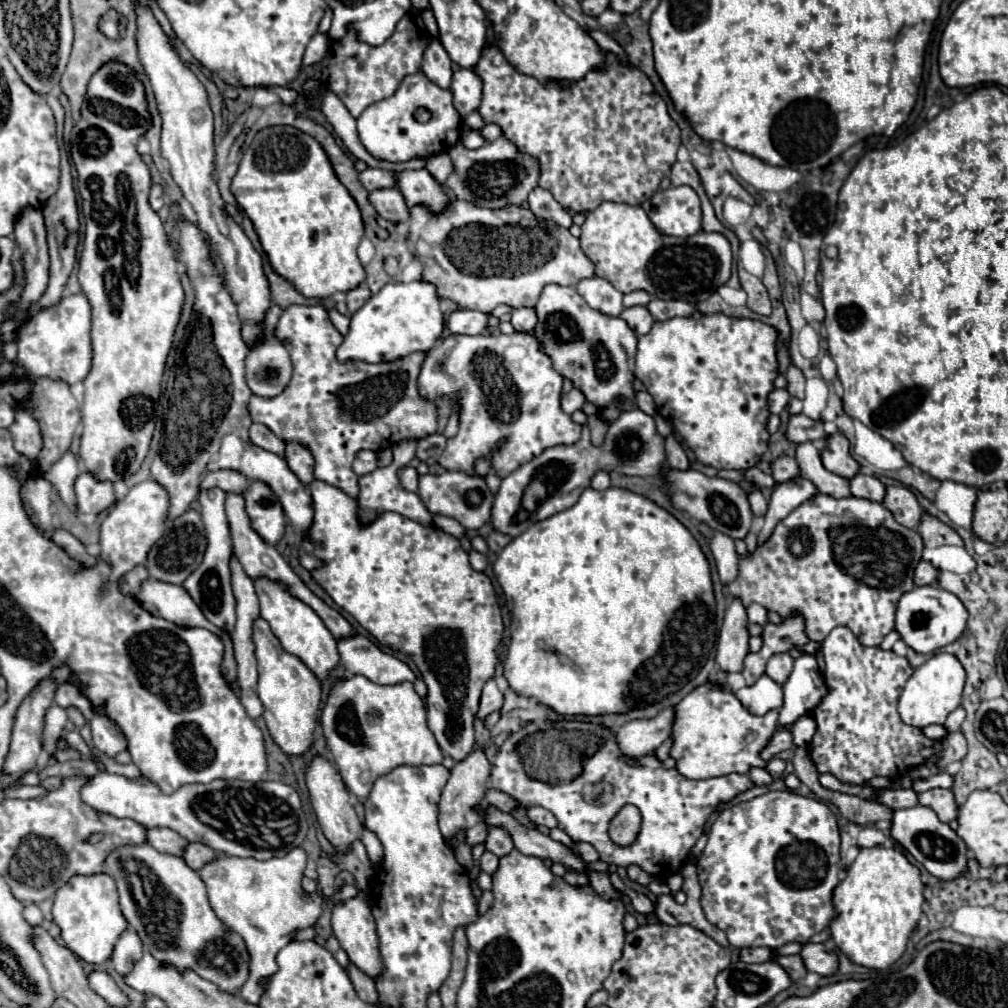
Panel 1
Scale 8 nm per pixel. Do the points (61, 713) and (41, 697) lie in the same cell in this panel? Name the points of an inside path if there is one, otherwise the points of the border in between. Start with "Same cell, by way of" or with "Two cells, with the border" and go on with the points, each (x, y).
Two cells, with the border (44, 748), (42, 745), (42, 735), (45, 727), (45, 714), (54, 703)

